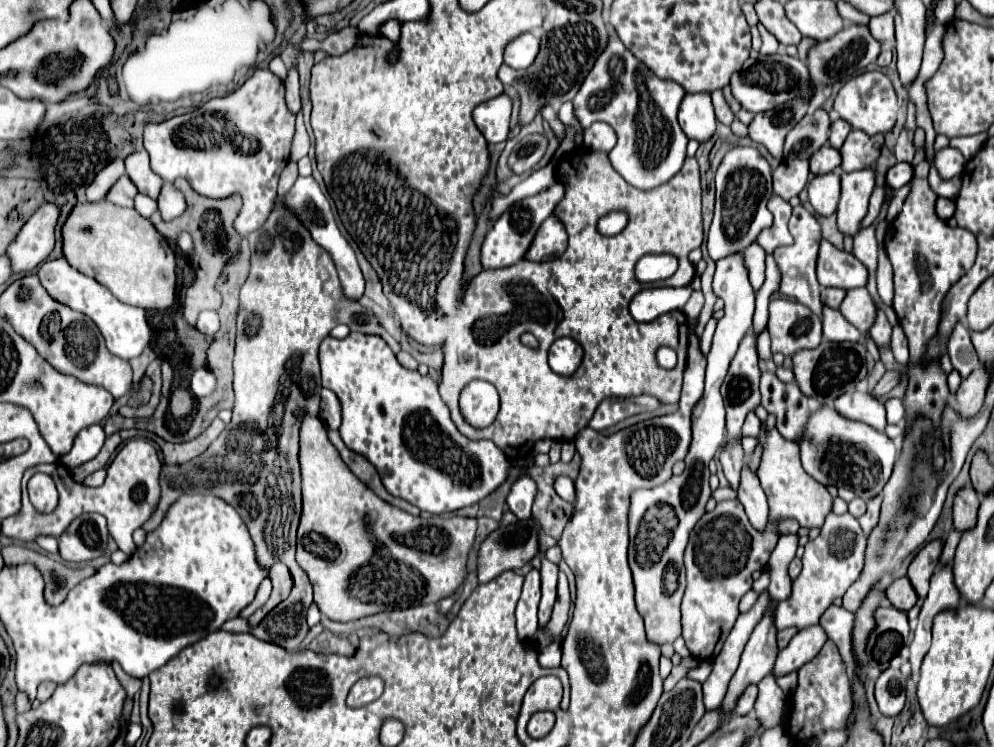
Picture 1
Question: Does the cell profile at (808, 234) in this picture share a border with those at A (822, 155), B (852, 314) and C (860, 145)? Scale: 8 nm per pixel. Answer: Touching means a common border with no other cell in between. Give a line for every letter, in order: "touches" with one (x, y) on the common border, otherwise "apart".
A: apart
B: apart
C: apart

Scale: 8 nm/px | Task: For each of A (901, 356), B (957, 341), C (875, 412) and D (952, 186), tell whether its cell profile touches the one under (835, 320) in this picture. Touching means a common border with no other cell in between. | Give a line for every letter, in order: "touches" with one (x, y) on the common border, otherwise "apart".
A: apart
B: apart
C: apart
D: apart

